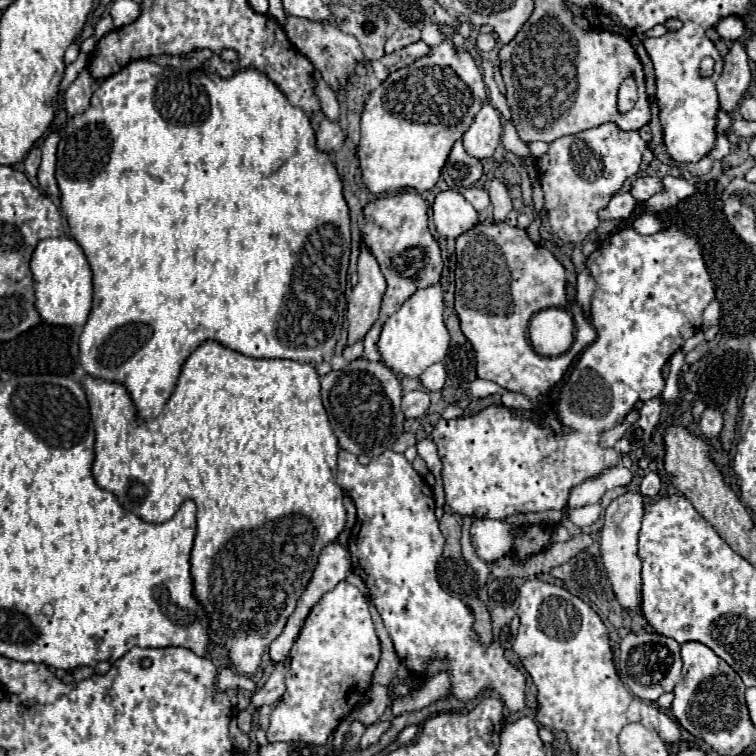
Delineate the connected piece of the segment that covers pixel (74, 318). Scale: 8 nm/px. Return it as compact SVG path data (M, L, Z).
M74 238L40 240L30 260L30 272L36 296L34 306L44 322L56 326L86 324L92 308L92 270Z

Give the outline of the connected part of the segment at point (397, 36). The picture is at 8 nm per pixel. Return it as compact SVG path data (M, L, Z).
M410 25L410 28L404 28L404 30L396 30L388 42L386 42L386 52L394 52L394 50L400 50L412 42L418 42L420 40L420 30L415 25Z

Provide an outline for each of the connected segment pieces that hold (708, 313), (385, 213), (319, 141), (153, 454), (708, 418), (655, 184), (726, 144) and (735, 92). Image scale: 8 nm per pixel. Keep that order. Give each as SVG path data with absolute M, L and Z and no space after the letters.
M712 300L708 304L708 308L704 310L704 328L716 326L718 324L718 318L720 318L720 304L716 300Z
M400 192L394 196L386 196L386 198L368 202L364 208L362 238L368 250L372 252L372 256L376 258L376 262L380 264L380 270L388 282L380 316L364 338L364 358L372 362L380 360L376 342L388 316L392 316L418 288L428 288L440 282L442 256L440 256L438 242L428 230L426 210L428 210L428 202L416 192Z
M324 118L316 132L316 148L332 154L332 152L338 152L342 148L342 144L344 144L344 132L342 132L340 124Z
M208 340L200 344L190 358L186 360L182 374L178 378L178 384L166 402L164 410L158 414L158 418L150 422L140 422L136 418L134 406L128 402L128 392L122 384L104 382L100 378L84 376L84 390L90 402L90 416L96 430L96 444L94 444L94 462L92 462L92 476L96 484L102 490L112 492L124 510L138 514L144 522L160 524L170 520L184 500L194 500L198 506L198 532L194 538L194 548L190 556L190 572L192 572L192 584L194 584L194 598L200 602L208 616L208 630L212 642L224 646L230 662L240 674L254 674L262 666L262 656L268 650L268 644L280 636L284 624L288 622L288 616L296 610L296 604L306 590L312 572L318 564L318 556L322 548L336 540L336 536L346 526L346 510L342 504L342 488L336 484L336 456L338 456L338 440L332 432L332 426L328 422L328 414L320 400L320 382L314 366L294 362L294 360L258 360L248 358L240 352L234 352L214 340Z
M706 408L700 420L700 430L706 438L714 438L722 430L722 412L716 408Z
M640 176L640 178L632 180L628 192L630 192L638 202L646 202L650 196L654 196L654 194L660 192L660 190L662 190L660 178L654 178L654 176Z
M718 136L716 139L716 145L710 151L710 155L715 160L722 160L730 154L730 142L726 136Z
M736 40L730 52L724 56L724 70L720 80L716 82L720 110L734 114L734 110L738 108L738 102L744 98L750 86L750 80L752 80L752 72L750 72L744 44Z

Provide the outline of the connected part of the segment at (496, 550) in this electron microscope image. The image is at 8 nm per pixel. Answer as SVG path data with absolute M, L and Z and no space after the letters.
M484 518L474 520L470 526L470 536L476 554L486 562L494 562L506 556L512 550L516 530L518 530L516 524L502 520L484 520Z

